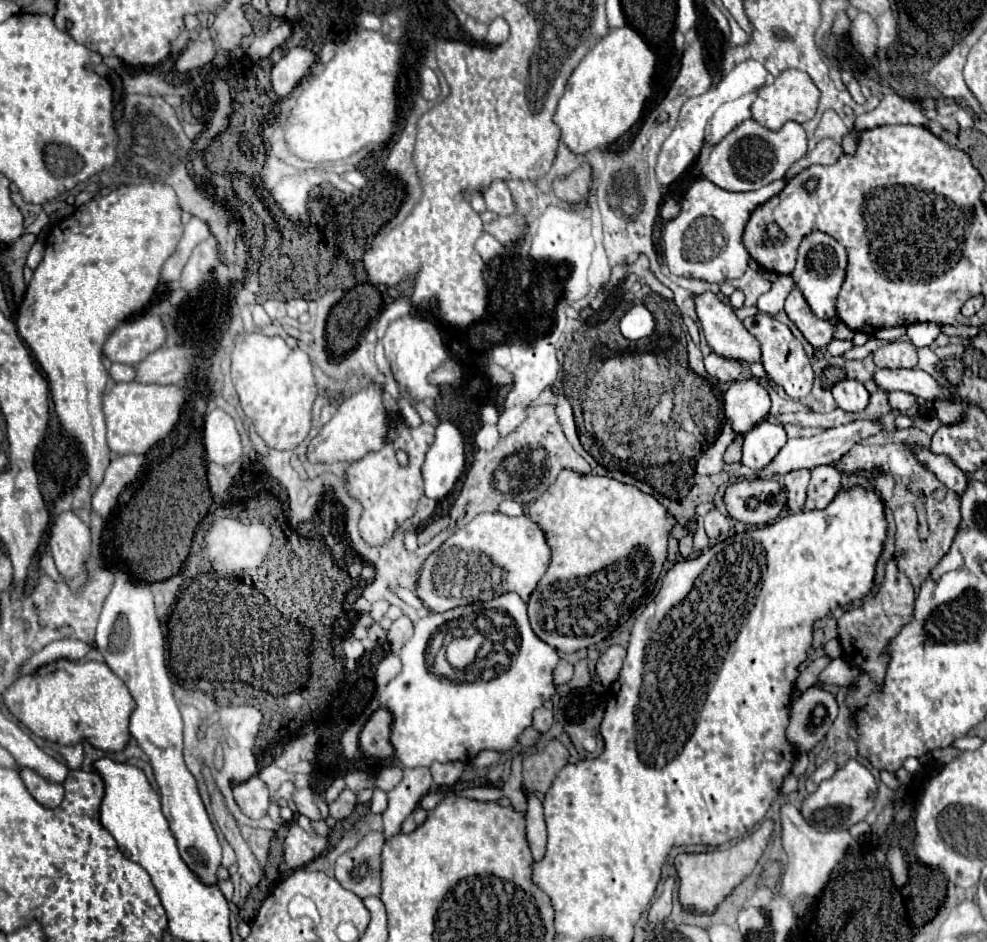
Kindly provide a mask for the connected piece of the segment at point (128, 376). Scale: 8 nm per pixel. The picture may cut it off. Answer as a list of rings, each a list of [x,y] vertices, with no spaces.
[[[112,364],[110,376],[114,378],[114,382],[132,382],[134,380],[134,368],[126,366],[126,364]]]

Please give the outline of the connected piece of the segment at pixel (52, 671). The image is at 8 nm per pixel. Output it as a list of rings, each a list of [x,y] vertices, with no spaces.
[[[56,660],[52,664],[40,666],[34,674],[18,678],[6,692],[4,704],[8,710],[28,726],[36,736],[58,742],[58,744],[78,744],[88,740],[94,748],[104,752],[118,752],[124,750],[128,744],[128,712],[132,712],[132,696],[126,684],[104,664],[104,662],[70,662],[70,660]]]

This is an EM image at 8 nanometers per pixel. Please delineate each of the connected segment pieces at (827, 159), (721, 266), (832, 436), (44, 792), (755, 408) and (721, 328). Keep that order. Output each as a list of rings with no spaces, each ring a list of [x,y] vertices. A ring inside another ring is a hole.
[[[824,138],[824,140],[820,140],[820,142],[816,144],[814,150],[806,152],[800,160],[796,160],[796,162],[790,166],[790,170],[786,172],[786,180],[794,178],[798,172],[802,172],[804,168],[808,168],[808,166],[812,166],[812,164],[834,164],[842,154],[844,154],[844,152],[842,152],[842,146],[840,146],[838,142],[834,142],[834,140],[830,140],[830,138]]]
[[[706,178],[696,180],[682,198],[680,214],[674,220],[666,222],[662,232],[666,266],[670,272],[676,276],[700,278],[706,282],[726,282],[742,276],[750,260],[750,254],[742,244],[744,226],[750,214],[760,204],[776,196],[784,184],[786,180],[776,180],[754,192],[728,192]]]
[[[856,420],[856,422],[848,422],[844,426],[836,426],[836,428],[830,428],[830,430],[824,430],[820,432],[818,436],[812,436],[812,438],[796,438],[796,440],[788,440],[786,446],[778,452],[778,456],[758,472],[758,478],[768,478],[768,476],[784,476],[788,472],[794,472],[794,470],[814,470],[816,466],[826,466],[826,464],[832,464],[832,460],[838,460],[842,458],[856,442],[860,442],[862,438],[868,438],[872,434],[880,432],[880,424],[878,422],[872,422],[872,420]]]
[[[22,768],[20,776],[28,788],[28,792],[46,808],[56,808],[62,800],[64,800],[64,788],[62,784],[44,780],[42,776],[38,776],[34,770],[30,768]]]
[[[758,380],[734,382],[724,394],[724,416],[736,436],[748,434],[754,426],[766,420],[768,410],[770,396]]]
[[[700,294],[696,296],[696,312],[700,318],[700,324],[704,328],[704,336],[708,340],[708,346],[712,348],[714,354],[726,358],[726,360],[734,360],[734,362],[742,362],[742,364],[754,364],[762,360],[762,352],[760,352],[760,342],[744,328],[744,324],[736,318],[736,314],[732,312],[730,306],[722,304],[722,300],[716,294]]]

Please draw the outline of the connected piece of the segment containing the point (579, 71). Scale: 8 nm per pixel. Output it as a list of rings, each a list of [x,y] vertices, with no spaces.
[[[628,26],[610,30],[592,52],[580,60],[568,78],[564,96],[554,112],[554,122],[560,128],[560,142],[576,156],[584,156],[600,144],[616,142],[642,114],[644,102],[650,94],[654,64],[654,52],[636,30]]]

